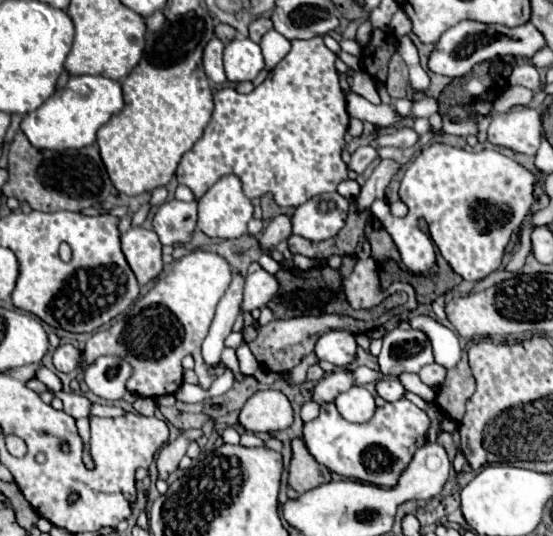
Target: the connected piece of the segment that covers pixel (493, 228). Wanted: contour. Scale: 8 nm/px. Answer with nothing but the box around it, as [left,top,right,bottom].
[400,142,536,282]

